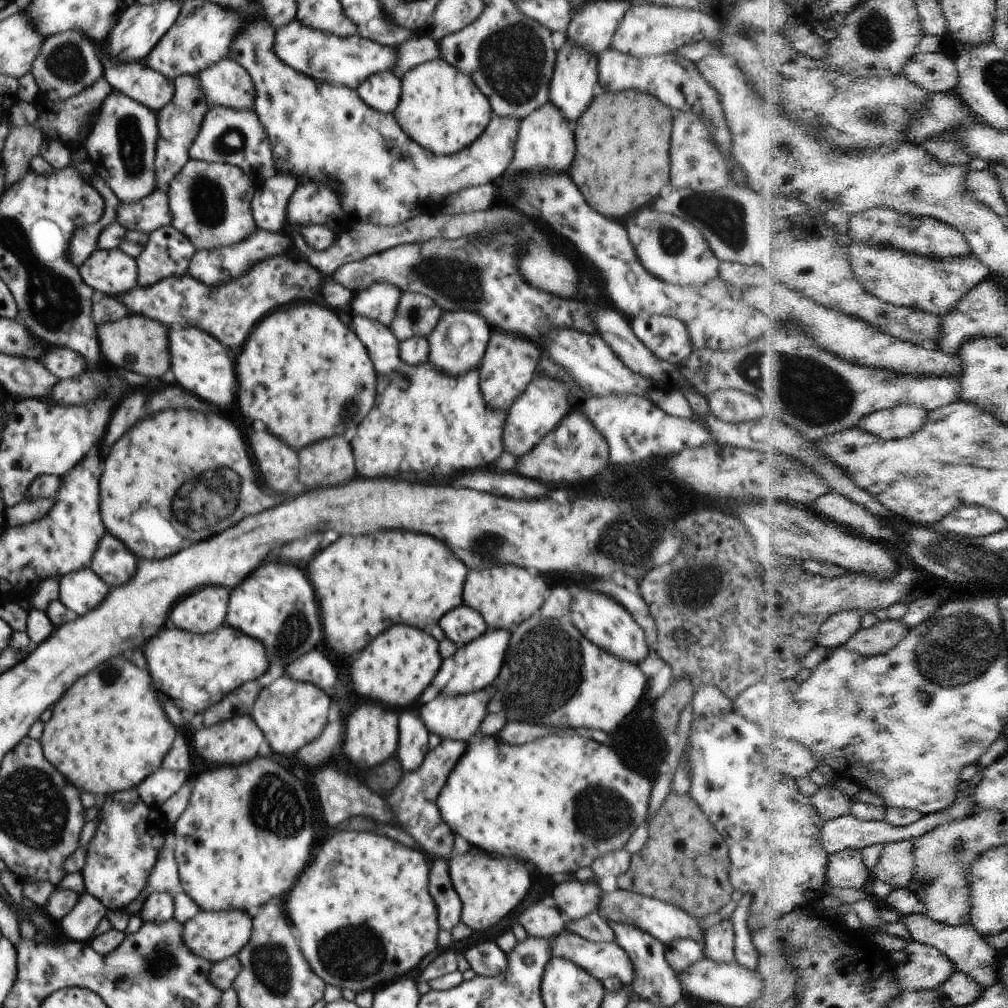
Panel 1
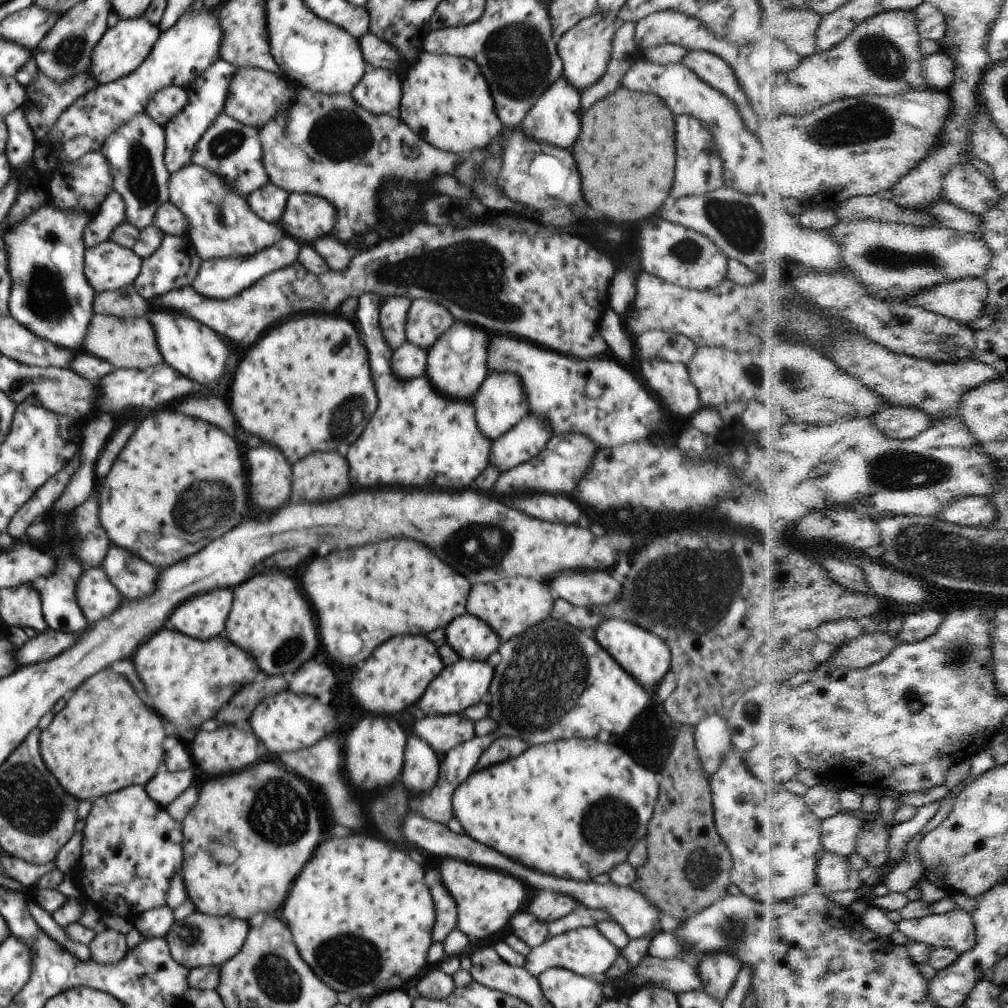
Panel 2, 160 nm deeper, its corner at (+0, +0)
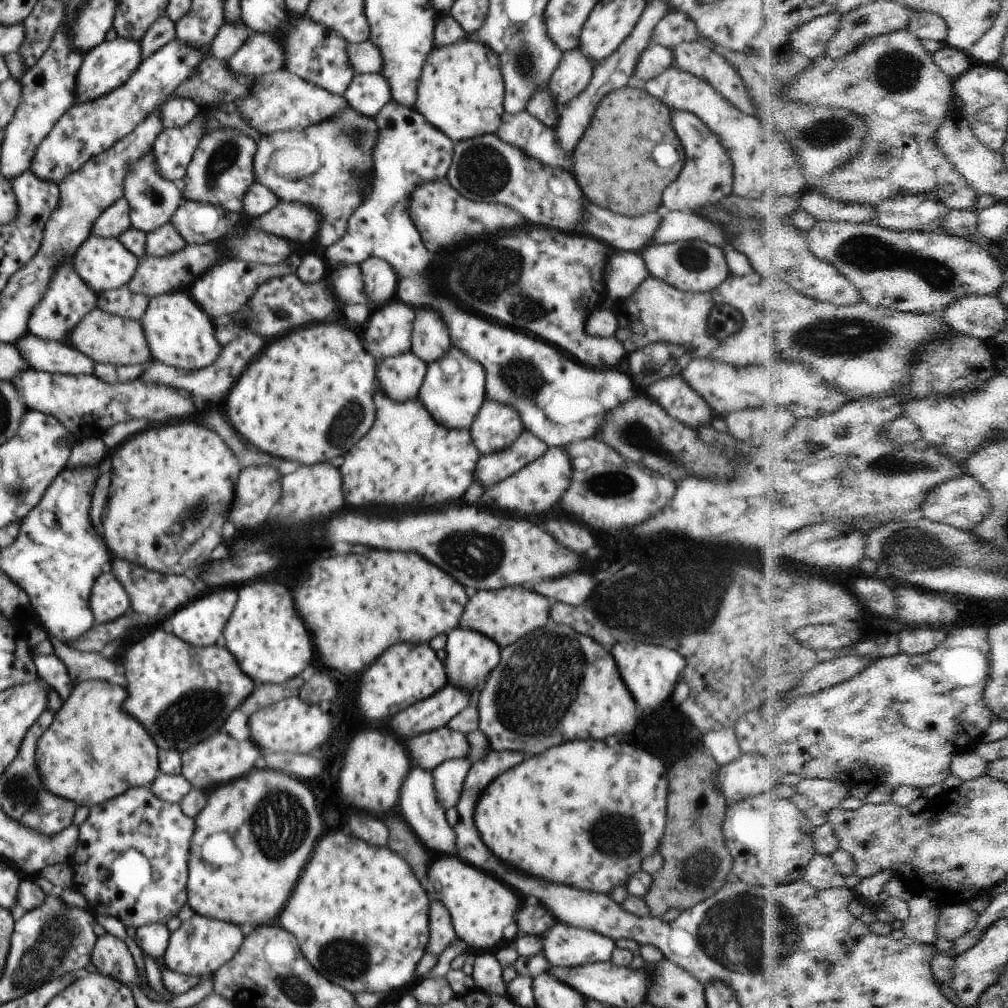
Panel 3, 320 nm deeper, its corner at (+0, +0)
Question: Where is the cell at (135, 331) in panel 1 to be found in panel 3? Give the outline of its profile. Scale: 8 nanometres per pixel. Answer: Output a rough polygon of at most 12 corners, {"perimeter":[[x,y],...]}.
{"perimeter":[[98,306],[67,342],[95,363],[152,360],[141,322]]}

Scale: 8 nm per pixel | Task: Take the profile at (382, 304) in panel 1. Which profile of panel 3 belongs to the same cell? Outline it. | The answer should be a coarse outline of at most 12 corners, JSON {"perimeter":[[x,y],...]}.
{"perimeter":[[400,300],[374,312],[368,352],[408,352],[415,309]]}

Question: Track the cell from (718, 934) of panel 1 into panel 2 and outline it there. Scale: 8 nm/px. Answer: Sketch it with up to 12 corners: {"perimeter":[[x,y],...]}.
{"perimeter":[[703,957],[704,992],[722,1005],[741,968],[737,957]]}

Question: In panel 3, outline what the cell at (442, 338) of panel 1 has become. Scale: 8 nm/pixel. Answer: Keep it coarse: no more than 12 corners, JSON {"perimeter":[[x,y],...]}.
{"perimeter":[[454,347],[427,365],[418,398],[442,426],[468,431],[485,370]]}

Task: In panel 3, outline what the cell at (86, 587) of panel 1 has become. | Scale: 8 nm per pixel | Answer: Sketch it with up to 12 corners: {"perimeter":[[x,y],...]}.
{"perimeter":[[113,574],[92,588],[92,612],[104,624],[120,618],[130,600]]}

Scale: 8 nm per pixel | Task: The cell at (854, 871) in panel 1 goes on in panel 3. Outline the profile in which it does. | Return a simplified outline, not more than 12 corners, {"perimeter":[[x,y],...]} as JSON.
{"perimeter":[[817,853],[804,880],[820,890],[846,887],[833,856]]}

